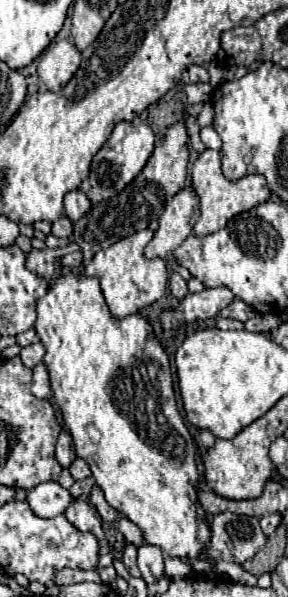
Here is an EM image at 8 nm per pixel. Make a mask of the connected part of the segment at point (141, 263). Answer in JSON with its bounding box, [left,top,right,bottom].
[85,228,167,318]

